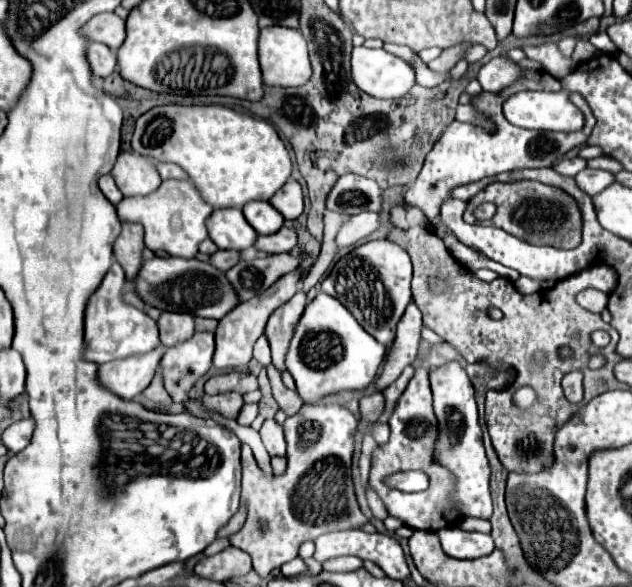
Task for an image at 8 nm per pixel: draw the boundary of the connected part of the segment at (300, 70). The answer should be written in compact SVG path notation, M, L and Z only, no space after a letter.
M276 25L260 29L258 59L260 59L264 85L298 87L298 85L304 85L308 81L308 77L312 75L312 67L310 67L310 59L308 59L308 47L306 47L306 41L298 29L276 27Z

